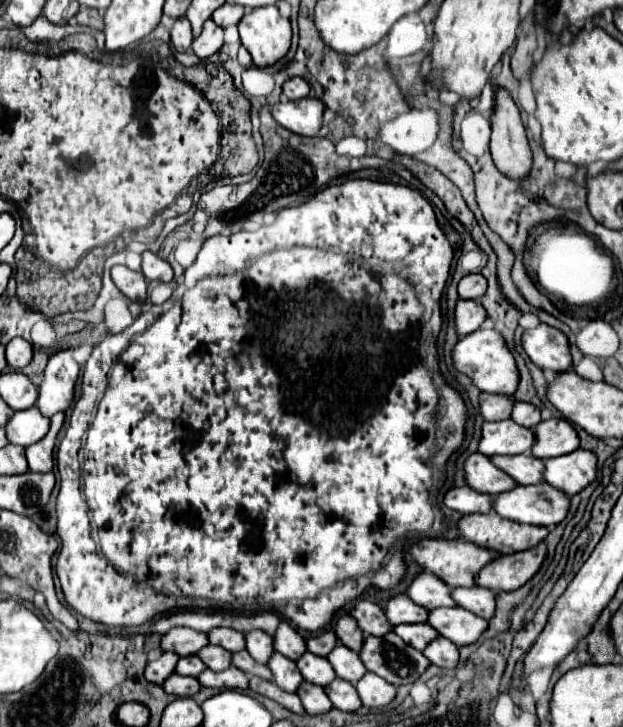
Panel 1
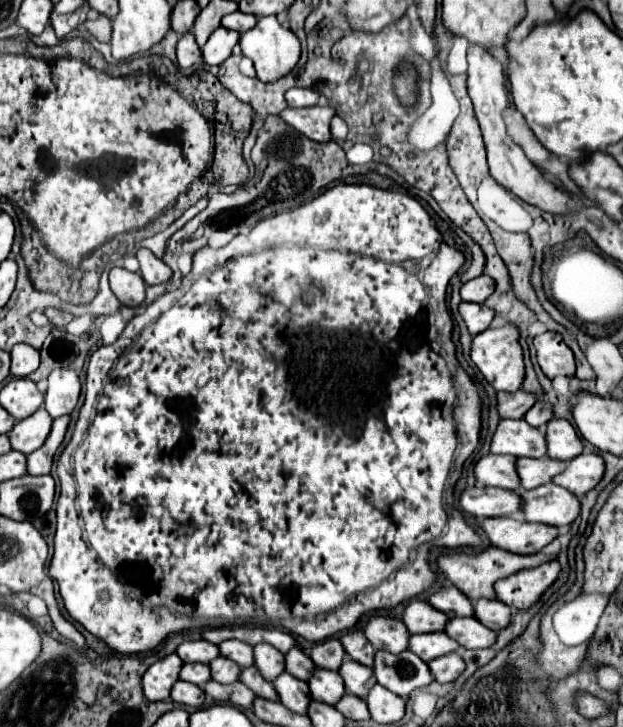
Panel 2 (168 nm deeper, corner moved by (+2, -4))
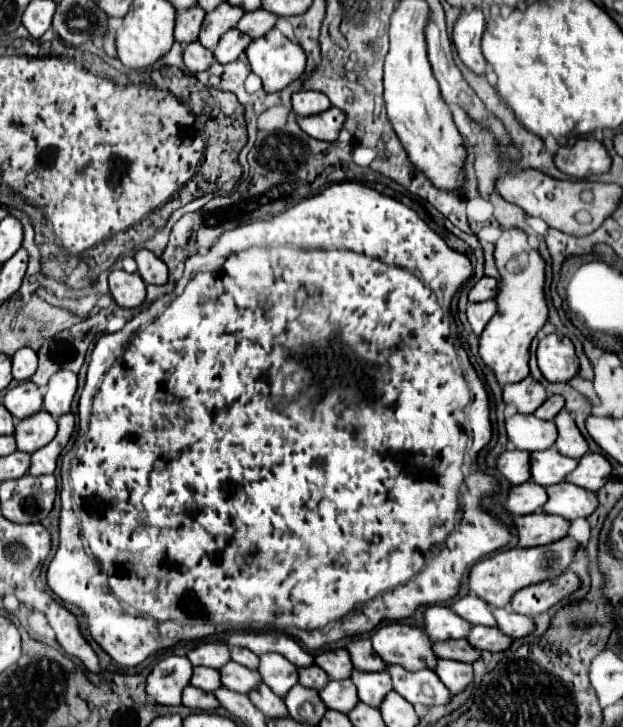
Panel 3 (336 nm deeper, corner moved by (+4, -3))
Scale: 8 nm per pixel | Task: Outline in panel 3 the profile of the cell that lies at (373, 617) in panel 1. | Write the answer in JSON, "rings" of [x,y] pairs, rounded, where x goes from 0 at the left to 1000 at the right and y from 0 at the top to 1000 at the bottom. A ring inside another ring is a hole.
{"rings":[[[618,857],[599,871],[596,884],[621,915],[644,915],[653,923],[701,917],[701,901],[679,865],[650,857]]]}

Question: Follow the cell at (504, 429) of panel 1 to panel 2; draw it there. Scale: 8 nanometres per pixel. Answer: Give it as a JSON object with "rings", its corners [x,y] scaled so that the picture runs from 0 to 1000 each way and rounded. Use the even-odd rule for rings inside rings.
{"rings":[[[804,578],[788,605],[788,624],[868,630],[875,622],[878,611],[872,591],[852,589],[843,578]]]}

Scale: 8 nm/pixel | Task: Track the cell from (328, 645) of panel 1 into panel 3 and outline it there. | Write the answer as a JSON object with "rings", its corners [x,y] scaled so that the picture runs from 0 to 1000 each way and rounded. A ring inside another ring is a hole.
{"rings":[[[531,893],[531,895],[512,898],[506,906],[509,906],[509,915],[538,937],[563,931],[567,912],[557,893]]]}

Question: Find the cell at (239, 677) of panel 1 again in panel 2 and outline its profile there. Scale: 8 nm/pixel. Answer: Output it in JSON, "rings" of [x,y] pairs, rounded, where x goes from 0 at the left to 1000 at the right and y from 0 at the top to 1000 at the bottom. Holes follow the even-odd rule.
{"rings":[[[345,935],[329,938],[326,952],[335,955],[342,963],[348,966],[361,966],[361,968],[374,968],[374,971],[387,971],[387,974],[403,974],[409,955],[390,941],[390,938],[374,938],[374,941],[352,941]]]}

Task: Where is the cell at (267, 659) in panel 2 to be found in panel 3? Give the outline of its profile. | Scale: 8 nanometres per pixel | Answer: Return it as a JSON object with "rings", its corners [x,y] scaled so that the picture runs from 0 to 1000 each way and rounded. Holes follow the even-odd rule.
{"rings":[[[425,898],[419,901],[419,915],[413,920],[422,931],[422,939],[432,942],[445,956],[457,959],[461,950],[480,939],[480,926],[477,917],[470,917],[470,912],[464,912],[457,904],[451,901],[438,901],[438,898]]]}

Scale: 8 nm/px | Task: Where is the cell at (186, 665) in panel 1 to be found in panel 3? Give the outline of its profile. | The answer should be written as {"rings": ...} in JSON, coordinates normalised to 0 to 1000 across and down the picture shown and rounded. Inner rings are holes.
{"rings":[[[313,917],[307,942],[339,953],[339,950],[355,945],[355,926],[348,920],[335,920],[335,917]]]}

